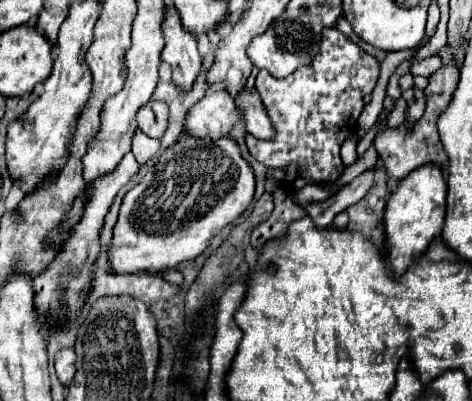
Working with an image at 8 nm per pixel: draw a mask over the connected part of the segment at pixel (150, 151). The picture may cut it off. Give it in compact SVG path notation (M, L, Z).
M137 130L133 134L133 148L131 148L131 152L135 154L139 164L147 164L157 154L157 150L159 150L159 140L153 140L153 138L141 134L141 130Z

